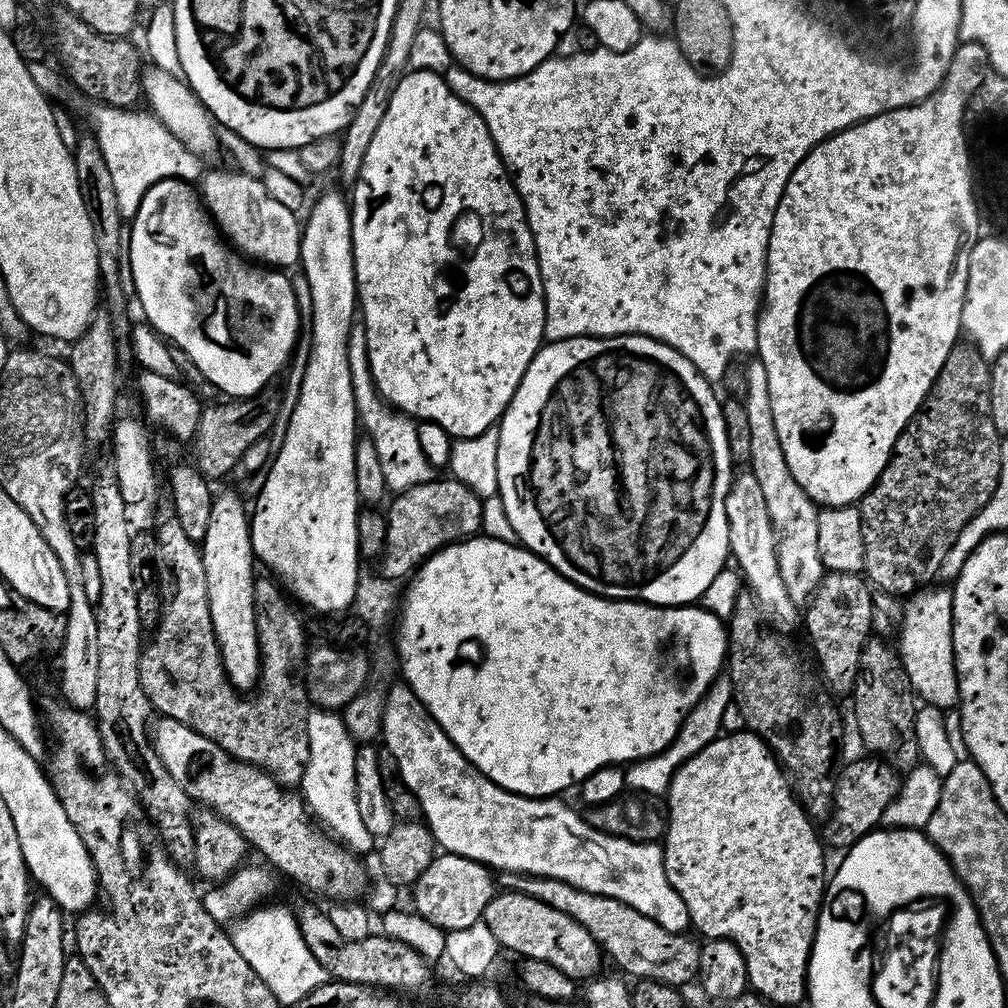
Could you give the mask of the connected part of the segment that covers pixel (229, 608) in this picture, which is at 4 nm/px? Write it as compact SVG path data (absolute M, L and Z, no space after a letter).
M232 492L212 501L212 513L205 538L199 545L206 570L210 618L228 681L237 690L252 690L260 679L260 643L256 637L256 580L252 576L252 530L244 504Z

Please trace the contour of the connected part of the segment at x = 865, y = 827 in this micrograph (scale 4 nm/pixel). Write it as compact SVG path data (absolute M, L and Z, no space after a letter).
M868 758L872 760L852 760L835 777L835 788L833 790L832 812L829 814L826 823L822 828L822 836L829 845L840 848L839 850L848 850L853 846L859 845L860 841L867 837L868 833L877 827L876 824L884 816L884 811L888 807L897 803L896 795L900 789L902 780L895 768L886 760L879 758Z

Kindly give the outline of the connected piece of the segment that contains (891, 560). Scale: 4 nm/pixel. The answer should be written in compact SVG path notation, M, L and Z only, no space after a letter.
M957 343L946 358L942 370L938 370L938 378L930 386L926 398L920 403L920 409L912 415L910 422L902 430L902 434L898 434L888 464L882 470L880 477L876 479L875 486L858 502L860 517L862 518L862 542L866 546L863 575L873 589L879 590L881 588L882 591L889 592L892 596L908 598L921 591L925 586L931 585L939 577L940 567L943 560L946 559L946 553L950 550L950 546L954 546L958 534L962 534L962 526L966 526L966 522L970 522L970 518L974 518L974 514L978 514L978 510L982 510L982 506L986 506L986 502L990 502L990 498L998 486L1000 481L1001 439L1000 432L994 430L994 418L990 418L989 361L985 360L971 343Z

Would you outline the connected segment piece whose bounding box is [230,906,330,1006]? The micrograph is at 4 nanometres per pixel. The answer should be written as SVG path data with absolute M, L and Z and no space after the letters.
M260 906L249 912L233 927L237 927L236 929L231 929L230 935L238 954L242 954L242 958L246 958L246 962L250 962L254 974L258 974L258 978L262 978L262 982L266 982L266 986L270 986L270 990L274 990L274 998L278 998L278 1002L282 1006L290 1006L294 1002L306 998L306 994L310 994L310 990L322 986L330 977L327 970L318 962L318 958L314 958L314 954L310 954L310 946L306 946L306 938L302 938L302 930L298 926L293 909L291 907L289 909L264 907L268 906Z

